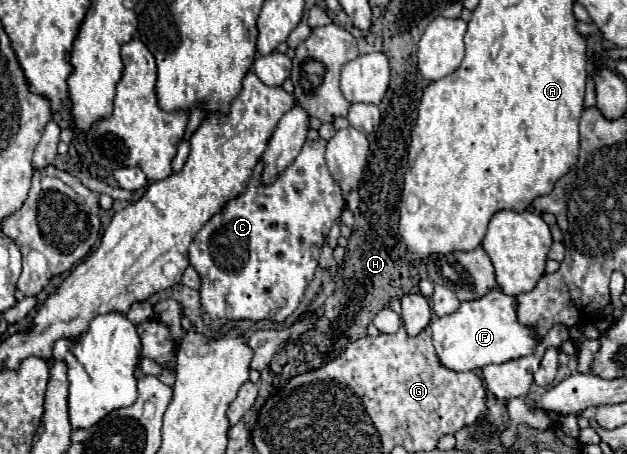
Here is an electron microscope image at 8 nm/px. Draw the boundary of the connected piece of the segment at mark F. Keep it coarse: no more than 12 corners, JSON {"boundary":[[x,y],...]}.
{"boundary":[[492,287],[436,319],[442,365],[478,369],[532,355],[518,301]]}

